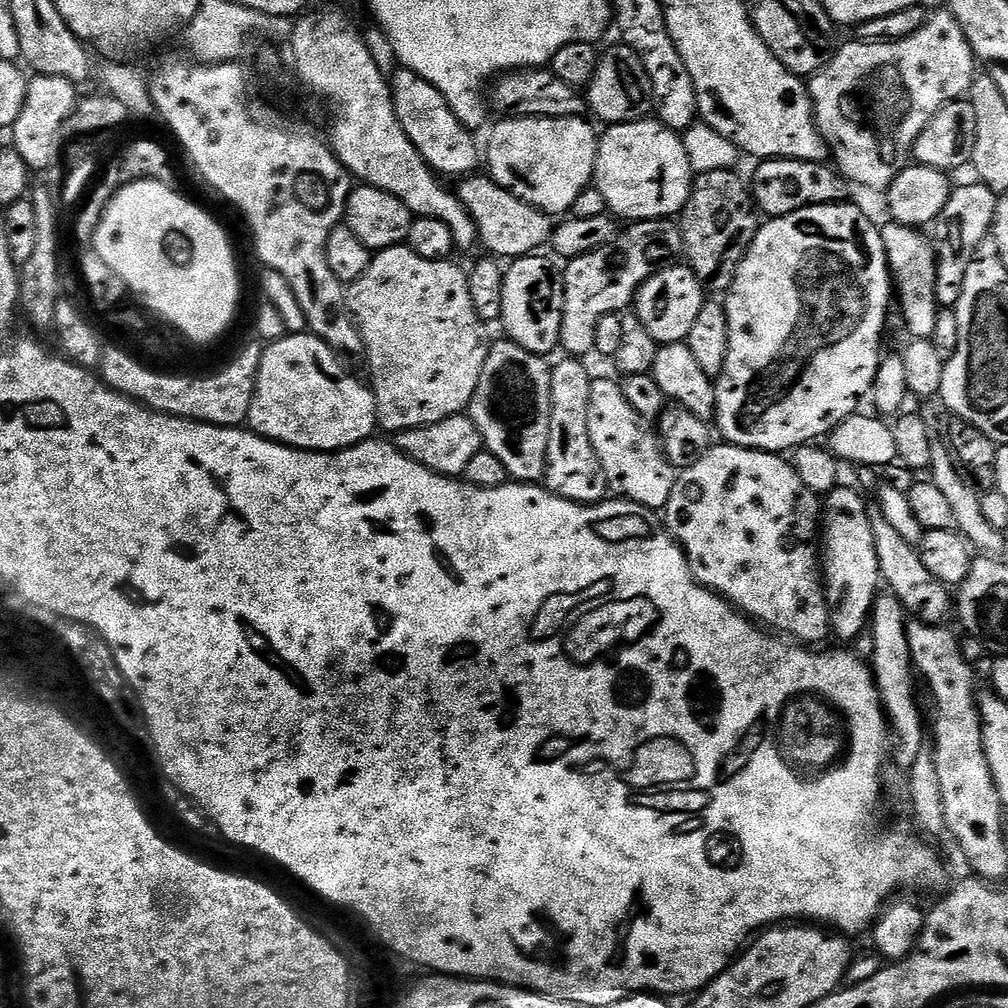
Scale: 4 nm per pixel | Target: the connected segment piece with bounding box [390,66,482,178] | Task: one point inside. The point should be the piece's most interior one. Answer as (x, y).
(449, 149)

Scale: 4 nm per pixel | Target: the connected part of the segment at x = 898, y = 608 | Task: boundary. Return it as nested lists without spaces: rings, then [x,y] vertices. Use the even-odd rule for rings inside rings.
[[[877,595],[870,617],[870,633],[872,632],[870,667],[872,675],[876,678],[876,688],[880,691],[880,702],[888,718],[891,735],[894,737],[894,760],[896,756],[897,762],[904,770],[911,767],[914,758],[918,755],[918,748],[926,739],[924,720],[920,717],[919,706],[916,705],[917,677],[914,675],[914,665],[910,654],[908,625],[909,621],[906,619],[904,607],[897,596]]]

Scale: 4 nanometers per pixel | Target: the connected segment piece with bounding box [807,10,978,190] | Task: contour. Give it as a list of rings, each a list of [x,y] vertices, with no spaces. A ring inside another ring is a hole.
[[[947,10],[936,12],[925,19],[924,25],[914,34],[910,34],[901,40],[886,40],[883,42],[855,42],[856,44],[841,43],[836,50],[836,56],[831,62],[817,72],[815,76],[807,81],[808,93],[812,95],[812,108],[816,111],[816,125],[820,135],[828,143],[831,155],[836,156],[835,167],[844,175],[853,185],[861,184],[864,188],[880,188],[886,190],[898,178],[898,174],[903,168],[907,168],[913,159],[918,142],[918,134],[926,130],[926,126],[936,115],[938,110],[942,110],[951,100],[958,100],[967,97],[972,91],[972,82],[978,75],[978,61],[976,55],[972,53],[972,48],[968,45],[966,34],[962,26],[958,26],[956,17]]]

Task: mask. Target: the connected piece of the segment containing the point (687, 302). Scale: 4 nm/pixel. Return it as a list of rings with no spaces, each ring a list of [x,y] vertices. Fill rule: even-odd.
[[[687,266],[664,268],[651,276],[636,294],[634,315],[650,330],[657,345],[679,344],[687,341],[690,329],[698,318],[706,299],[706,289],[700,279]],[[681,267],[681,268],[680,268]]]

